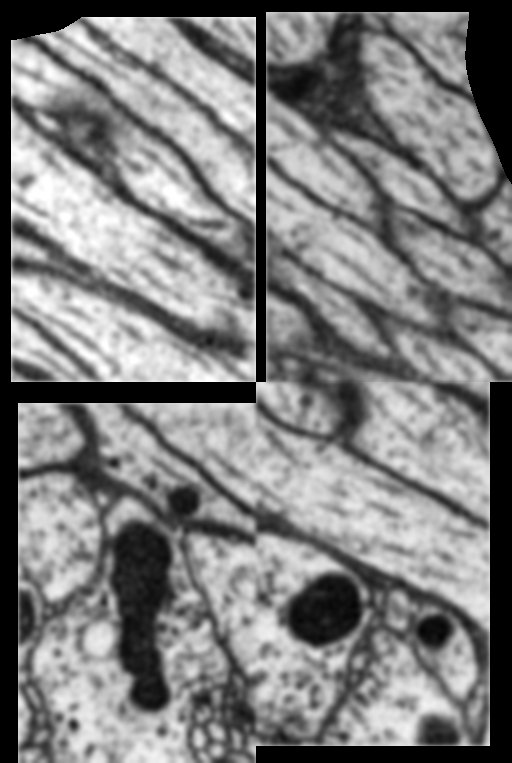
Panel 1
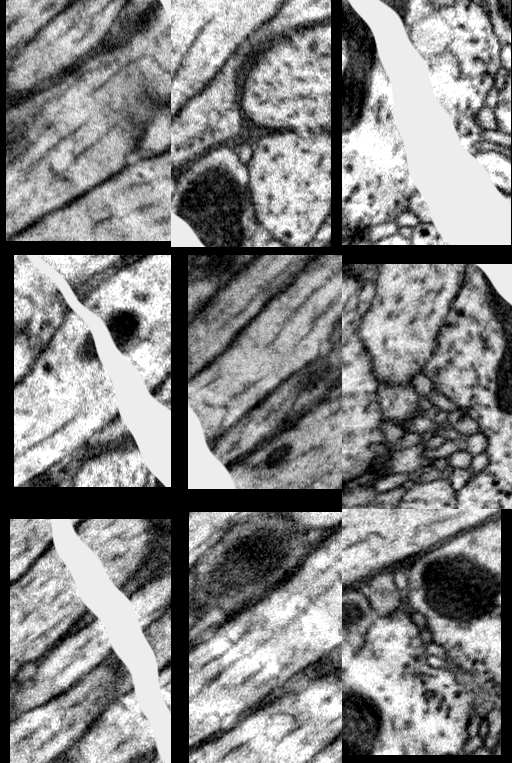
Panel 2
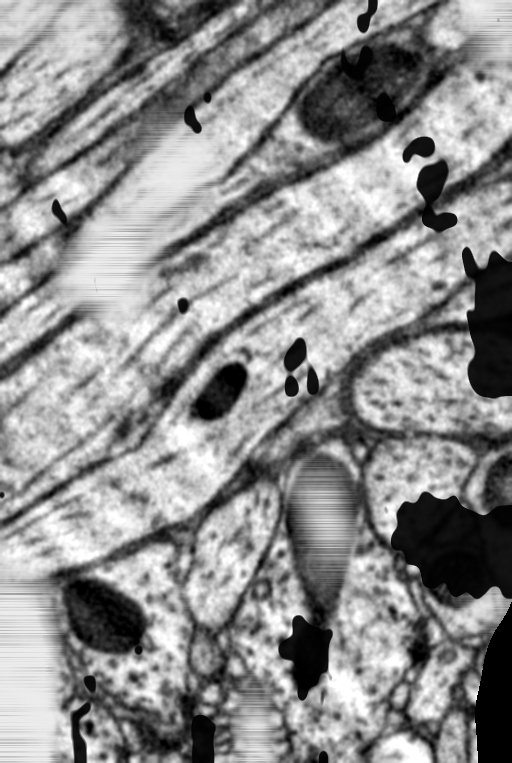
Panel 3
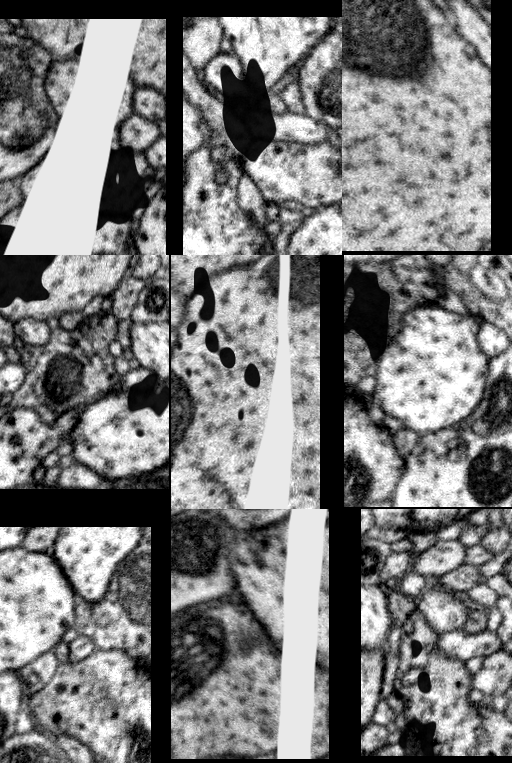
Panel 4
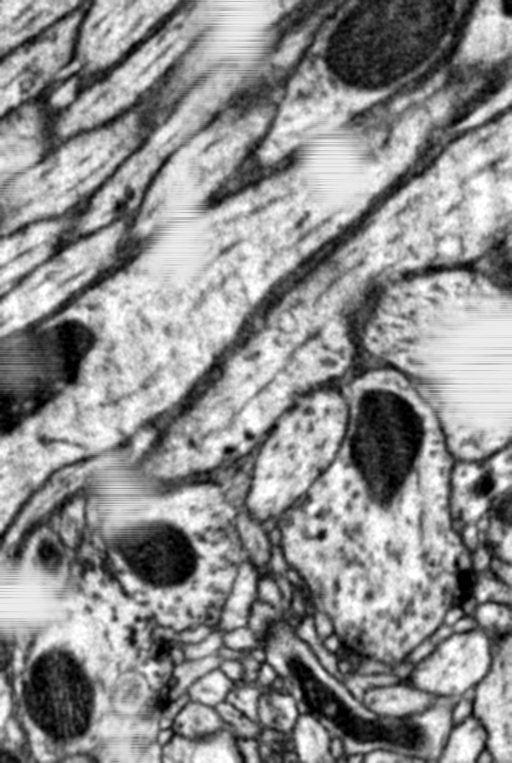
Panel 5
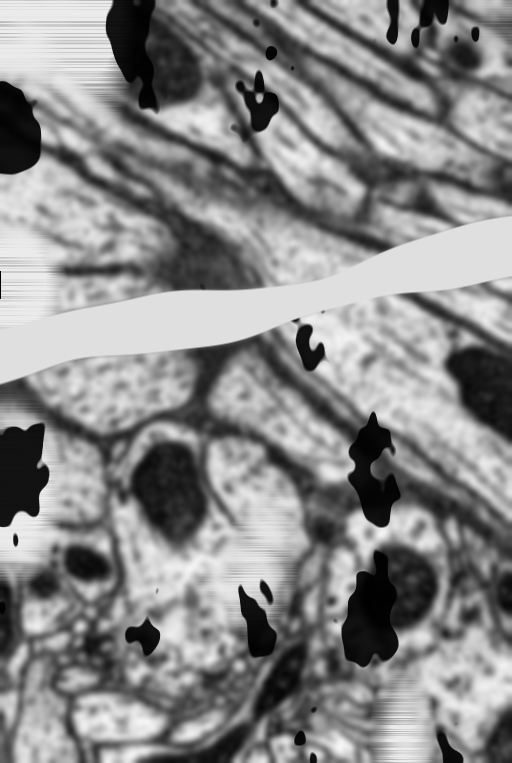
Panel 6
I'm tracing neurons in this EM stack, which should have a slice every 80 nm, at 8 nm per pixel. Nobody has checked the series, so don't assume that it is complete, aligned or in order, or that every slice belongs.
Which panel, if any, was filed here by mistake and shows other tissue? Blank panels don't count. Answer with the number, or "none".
4

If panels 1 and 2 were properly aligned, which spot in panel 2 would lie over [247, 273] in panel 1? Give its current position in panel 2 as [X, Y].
[279, 436]

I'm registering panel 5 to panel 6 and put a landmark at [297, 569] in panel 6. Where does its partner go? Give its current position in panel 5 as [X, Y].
[265, 519]

